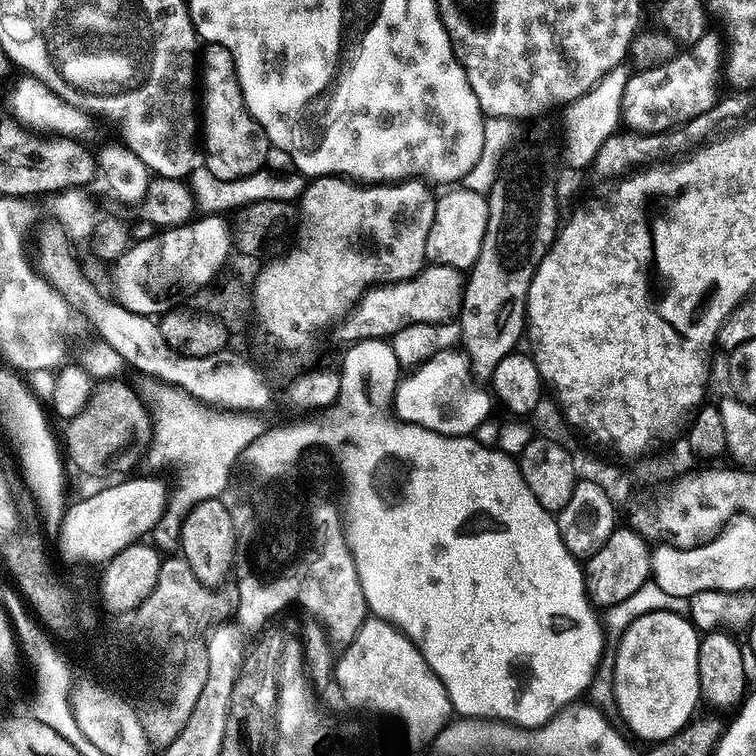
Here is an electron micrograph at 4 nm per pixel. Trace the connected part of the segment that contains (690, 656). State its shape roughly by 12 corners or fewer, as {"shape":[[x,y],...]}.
{"shape":[[651,612],[618,637],[619,719],[669,740],[701,703],[701,633]]}

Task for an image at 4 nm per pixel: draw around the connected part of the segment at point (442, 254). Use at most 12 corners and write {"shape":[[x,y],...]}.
{"shape":[[452,186],[437,199],[426,261],[468,270],[488,197]]}

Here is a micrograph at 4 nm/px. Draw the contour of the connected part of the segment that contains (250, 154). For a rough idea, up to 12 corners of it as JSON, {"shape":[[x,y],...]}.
{"shape":[[203,45],[202,164],[263,169],[270,147],[226,46]]}

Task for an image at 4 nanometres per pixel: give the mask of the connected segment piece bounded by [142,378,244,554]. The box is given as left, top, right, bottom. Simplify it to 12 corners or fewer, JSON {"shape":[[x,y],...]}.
{"shape":[[145,379],[150,467],[176,472],[155,547],[179,549],[188,511],[216,493],[240,420]]}

